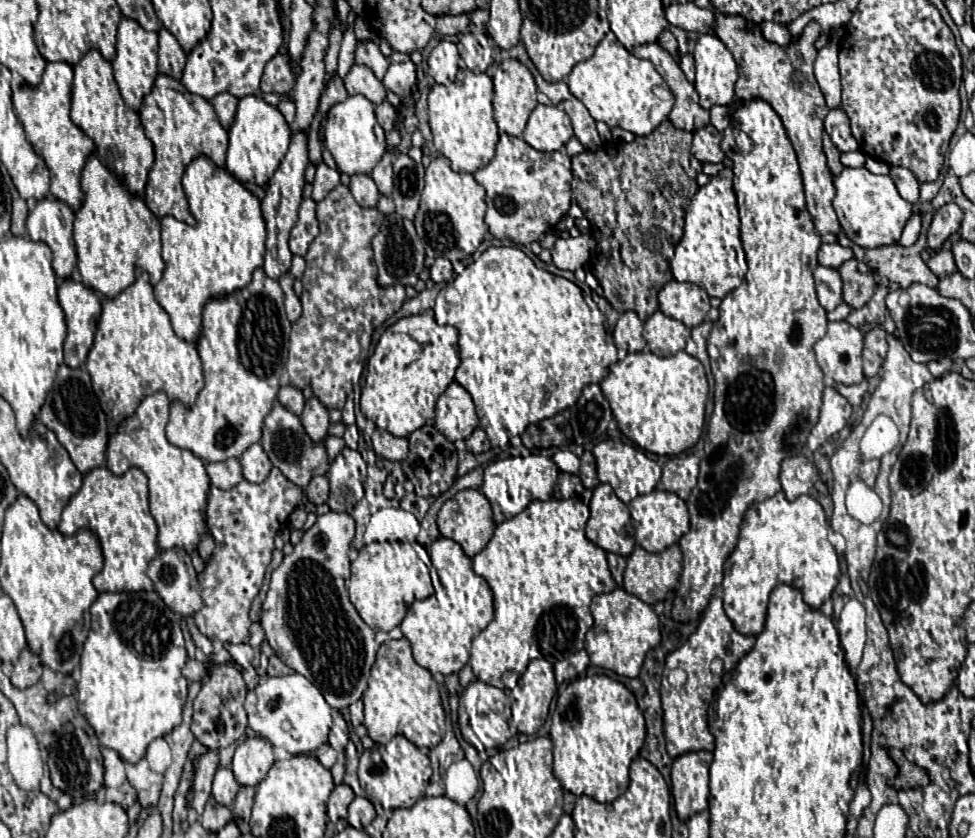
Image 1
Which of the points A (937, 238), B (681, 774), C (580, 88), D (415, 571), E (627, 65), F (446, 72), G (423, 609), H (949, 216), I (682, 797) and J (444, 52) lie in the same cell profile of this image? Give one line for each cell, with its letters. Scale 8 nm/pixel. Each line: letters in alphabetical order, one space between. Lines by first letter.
A H
B I
C E
D
F J
G

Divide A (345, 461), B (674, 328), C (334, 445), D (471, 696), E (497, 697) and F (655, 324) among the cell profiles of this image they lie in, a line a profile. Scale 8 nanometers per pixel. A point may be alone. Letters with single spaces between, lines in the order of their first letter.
A
B F
C
D E

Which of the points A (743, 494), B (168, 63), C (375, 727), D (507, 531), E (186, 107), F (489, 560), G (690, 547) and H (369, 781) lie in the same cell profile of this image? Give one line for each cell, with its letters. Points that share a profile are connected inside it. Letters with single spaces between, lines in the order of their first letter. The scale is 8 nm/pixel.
A G
B
C
D F
E
H

